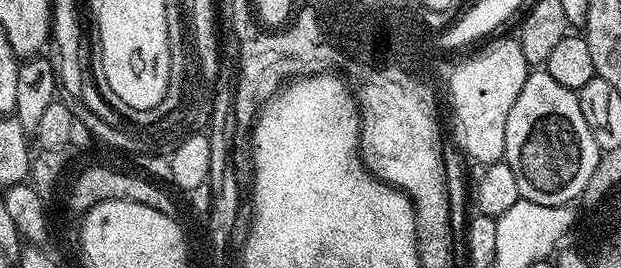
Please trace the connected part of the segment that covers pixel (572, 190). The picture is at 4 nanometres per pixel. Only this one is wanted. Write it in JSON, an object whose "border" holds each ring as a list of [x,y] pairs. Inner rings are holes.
{"border":[[[544,69],[530,70],[515,105],[511,105],[511,113],[507,113],[503,160],[515,173],[521,198],[547,206],[574,202],[583,193],[602,154],[579,110],[576,91],[559,85]]]}

